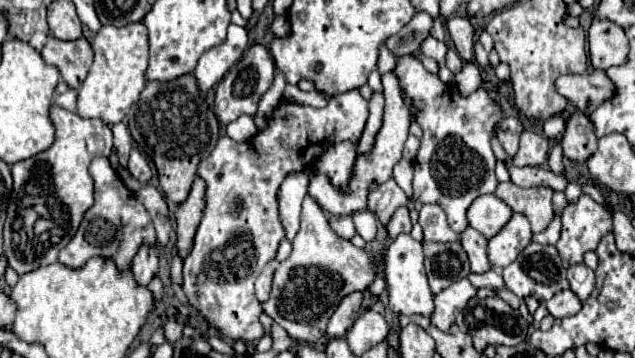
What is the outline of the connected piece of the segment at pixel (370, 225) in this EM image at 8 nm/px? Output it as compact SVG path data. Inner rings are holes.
M362 210L360 216L354 214L354 224L360 224L360 236L364 238L364 242L372 242L376 238L376 216L370 210Z

